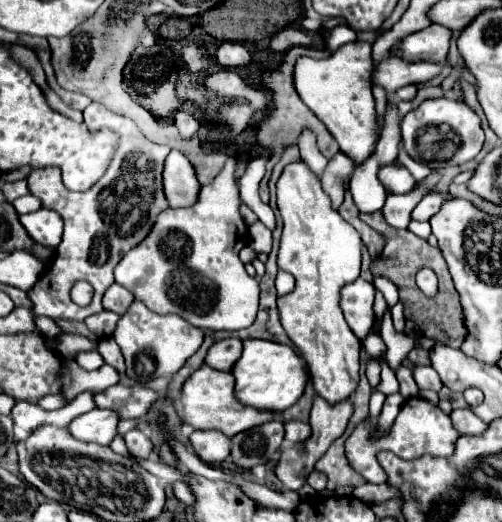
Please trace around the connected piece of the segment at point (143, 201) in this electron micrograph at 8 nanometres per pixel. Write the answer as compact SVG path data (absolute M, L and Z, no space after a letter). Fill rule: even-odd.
M92 102L84 110L84 124L90 132L108 126L118 132L118 148L106 170L106 174L88 190L72 192L62 182L62 172L56 166L34 170L28 180L28 190L40 198L42 208L54 210L64 220L64 238L56 248L54 260L46 266L40 280L26 292L34 314L44 314L48 318L70 318L84 320L90 314L102 312L102 294L114 282L112 270L120 258L140 244L152 228L160 210L166 210L162 192L162 166L170 148L150 142L132 120L108 112L102 104ZM76 280L86 280L94 288L94 298L86 308L80 308L70 300L70 288Z

